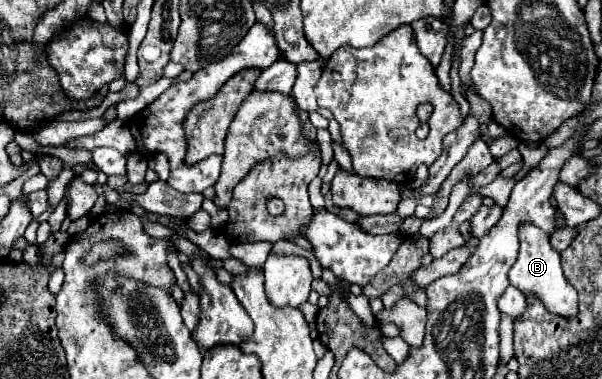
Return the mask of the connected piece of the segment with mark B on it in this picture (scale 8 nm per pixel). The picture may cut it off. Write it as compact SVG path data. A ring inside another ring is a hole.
M523 224L519 228L519 256L517 262L511 268L511 284L519 288L525 294L535 296L541 300L541 304L547 308L547 312L557 314L561 318L577 318L579 316L579 306L577 306L577 292L571 288L571 284L565 280L559 264L559 252L555 252L549 244L549 234L543 232L541 228L533 224Z

